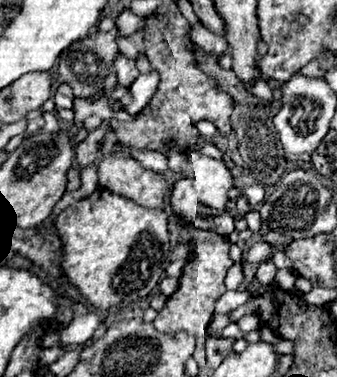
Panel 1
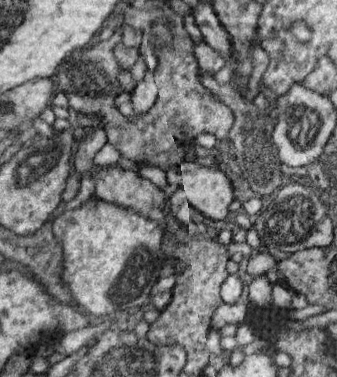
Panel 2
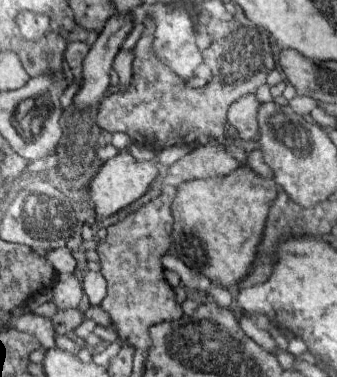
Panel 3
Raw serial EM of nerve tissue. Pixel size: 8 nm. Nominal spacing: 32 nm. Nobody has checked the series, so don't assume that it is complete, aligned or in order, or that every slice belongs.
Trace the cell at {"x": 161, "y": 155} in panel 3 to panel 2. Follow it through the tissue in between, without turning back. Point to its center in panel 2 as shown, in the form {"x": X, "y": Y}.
{"x": 156, "y": 175}

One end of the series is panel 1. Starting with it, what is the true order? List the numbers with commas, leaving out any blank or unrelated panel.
1, 2, 3

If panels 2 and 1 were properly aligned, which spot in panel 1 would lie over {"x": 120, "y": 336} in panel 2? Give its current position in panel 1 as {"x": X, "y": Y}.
{"x": 127, "y": 324}

